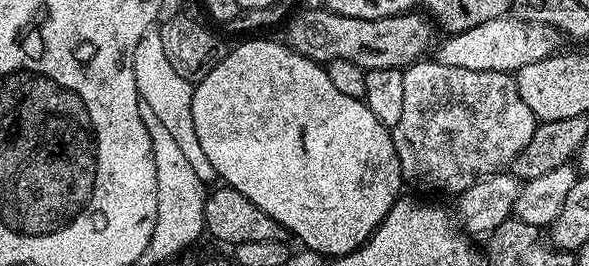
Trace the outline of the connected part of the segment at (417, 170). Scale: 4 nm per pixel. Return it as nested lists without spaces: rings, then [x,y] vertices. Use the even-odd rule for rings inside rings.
[[[435,61],[426,62],[411,63],[402,71],[404,77],[404,110],[400,121],[396,121],[396,125],[392,128],[396,157],[400,161],[403,180],[409,186],[411,183],[412,186],[419,187],[422,191],[447,191],[451,197],[457,197],[463,191],[468,190],[472,184],[477,183],[479,179],[487,179],[489,175],[505,172],[516,157],[516,153],[520,153],[520,149],[524,149],[524,145],[528,145],[528,141],[532,141],[532,133],[538,128],[539,120],[535,119],[532,109],[528,109],[527,103],[521,99],[518,81],[513,74],[508,72],[481,72],[477,69],[460,69],[455,66],[442,65]]]

